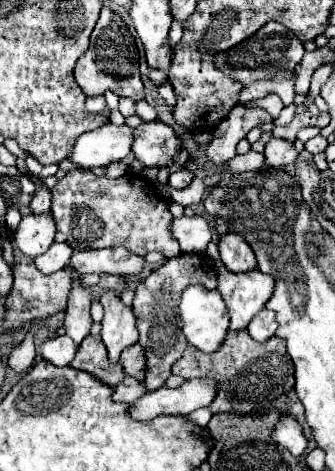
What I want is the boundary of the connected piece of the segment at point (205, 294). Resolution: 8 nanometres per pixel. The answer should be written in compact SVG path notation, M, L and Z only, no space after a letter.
M190 285L180 295L178 311L188 345L206 353L220 347L228 333L228 311L218 291Z

